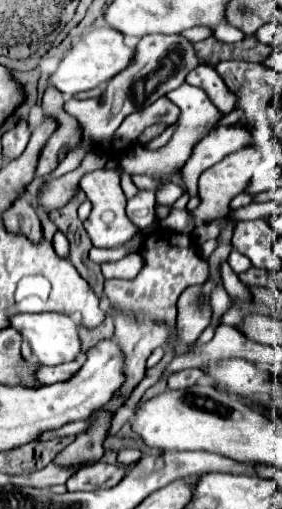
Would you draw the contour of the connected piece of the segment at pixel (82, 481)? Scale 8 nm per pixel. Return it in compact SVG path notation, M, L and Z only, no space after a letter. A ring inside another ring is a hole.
M93 462L83 466L77 474L73 474L65 486L69 492L99 490L99 488L113 488L121 480L123 480L123 466Z

